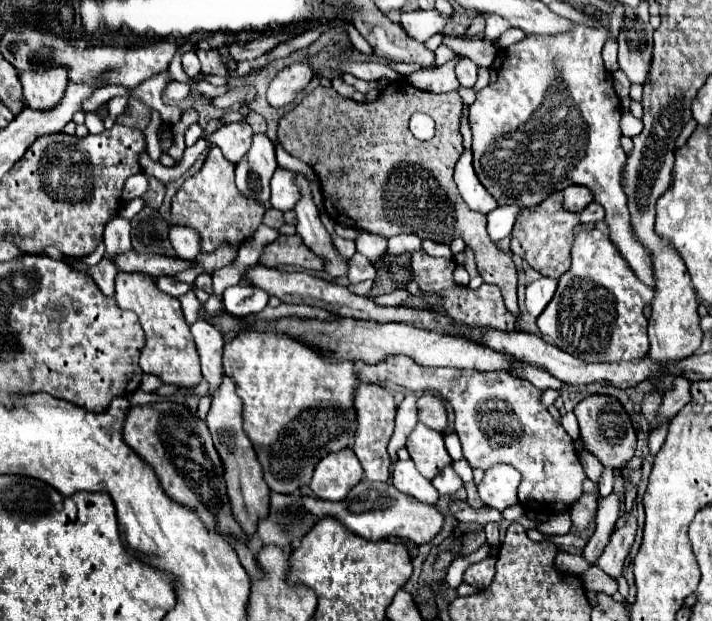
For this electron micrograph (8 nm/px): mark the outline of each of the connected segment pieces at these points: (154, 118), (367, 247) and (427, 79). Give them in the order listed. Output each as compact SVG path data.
M152 109L151 120L149 125L143 131L146 141L146 151L152 160L159 160L162 153L158 130L161 126L162 119L157 111Z
M359 233L355 239L357 251L363 253L369 261L377 261L381 255L387 251L387 239L381 235L369 235L369 233Z
M459 57L447 61L443 67L429 67L429 69L421 69L413 75L407 75L407 81L417 89L427 89L427 91L435 91L435 93L455 91L459 87L459 81L453 71L457 59Z

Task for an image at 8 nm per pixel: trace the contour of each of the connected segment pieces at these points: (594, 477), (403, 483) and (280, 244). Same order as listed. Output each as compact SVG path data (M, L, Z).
M585 449L580 452L579 459L587 477L598 486L599 479L604 469L603 465L601 465L594 455L591 455L591 453L585 451Z
M409 459L409 461L397 461L393 465L393 475L391 475L391 483L407 493L407 495L413 495L415 499L423 501L423 503L429 503L429 505L435 505L437 499L439 499L439 493L437 489L431 485L431 481L423 479L423 475L415 469L415 463Z
M299 235L279 236L276 241L265 245L263 255L259 257L259 265L277 267L277 265L297 265L303 269L323 269L323 261L311 253Z

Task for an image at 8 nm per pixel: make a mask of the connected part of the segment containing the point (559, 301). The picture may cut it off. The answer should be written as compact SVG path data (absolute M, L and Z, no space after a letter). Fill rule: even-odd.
M599 229L581 231L573 239L571 247L571 269L559 277L557 291L551 299L551 303L545 307L545 311L537 317L539 331L553 341L559 349L571 353L573 357L597 363L597 361L633 361L643 359L649 351L649 339L647 339L647 319L643 315L643 307L653 301L653 287L641 283L637 275L633 275L633 269L625 259L621 259L621 253L617 253L617 247L613 247L613 241L607 233L601 233Z

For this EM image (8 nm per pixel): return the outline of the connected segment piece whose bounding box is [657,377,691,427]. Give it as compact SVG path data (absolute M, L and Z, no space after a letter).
M683 377L673 379L673 389L665 391L665 399L661 401L661 415L657 415L657 425L659 425L659 427L661 427L665 421L673 419L673 415L677 415L679 409L691 401L689 385L691 385L691 381L683 379Z

